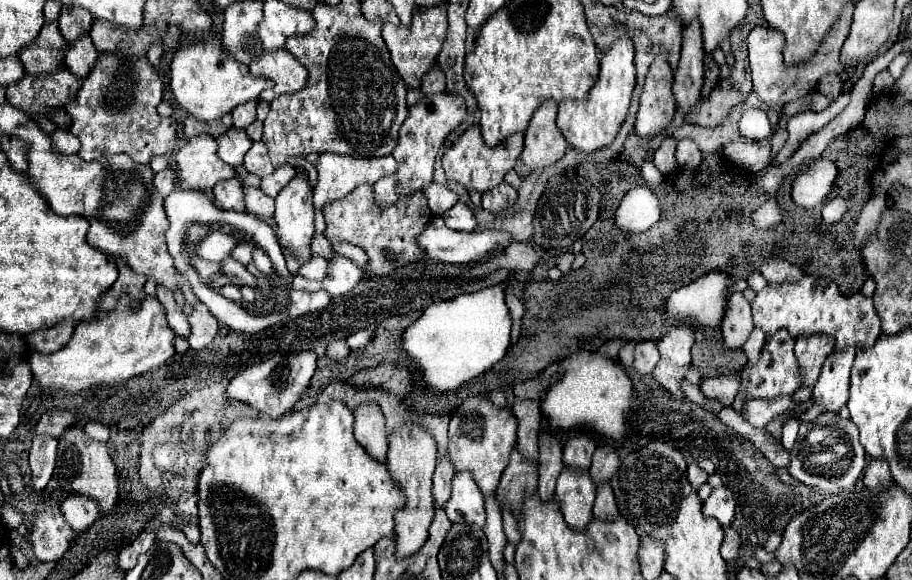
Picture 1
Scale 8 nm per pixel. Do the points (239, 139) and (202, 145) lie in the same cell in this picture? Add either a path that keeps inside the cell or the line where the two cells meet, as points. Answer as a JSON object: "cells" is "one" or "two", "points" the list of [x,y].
{"cells":"two","points":[[217,140],[218,157],[220,157],[220,159],[222,159],[222,161],[224,161],[225,164],[228,164],[230,165],[230,167],[235,168]]}

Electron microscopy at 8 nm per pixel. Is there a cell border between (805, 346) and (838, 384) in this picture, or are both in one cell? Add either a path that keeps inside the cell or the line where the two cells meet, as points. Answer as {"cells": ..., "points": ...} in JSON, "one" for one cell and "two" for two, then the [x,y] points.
{"cells":"two","points":[[811,388],[814,388],[814,385],[818,382],[828,355],[835,350]]}

